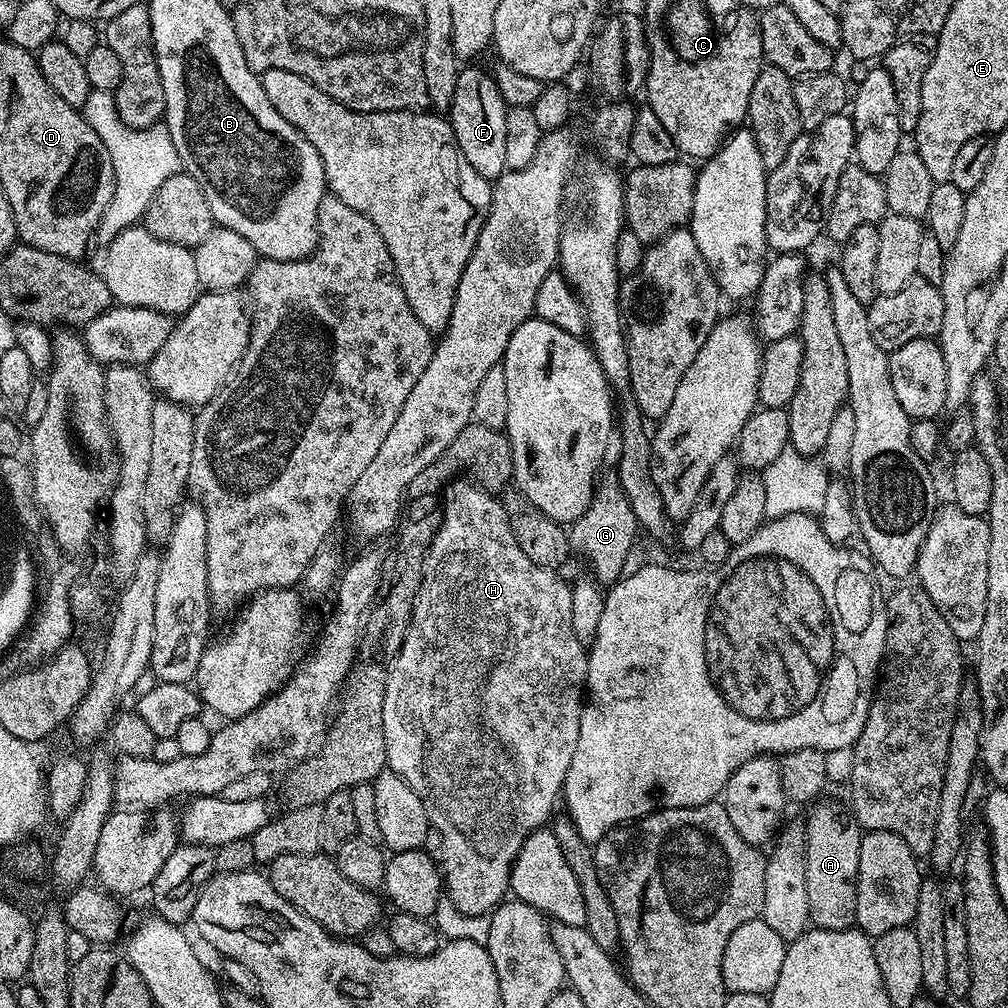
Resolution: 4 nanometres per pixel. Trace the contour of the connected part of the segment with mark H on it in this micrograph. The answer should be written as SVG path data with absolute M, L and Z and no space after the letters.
M453 479L447 485L446 496L449 496L449 500L445 504L443 501L440 526L424 556L424 569L420 575L420 585L416 591L412 617L404 641L386 664L382 730L386 738L387 767L401 776L410 790L418 794L418 798L422 798L429 825L436 828L438 834L442 834L442 888L446 899L462 914L488 916L509 891L512 863L520 855L522 842L535 828L545 827L549 823L553 815L552 807L561 799L566 770L570 766L570 758L574 758L578 742L580 710L588 679L588 654L585 645L574 634L574 626L570 626L572 589L569 581L564 581L559 576L559 571L530 562L530 558L522 554L522 546L514 542L503 503L493 493L485 492L467 479L460 479Z

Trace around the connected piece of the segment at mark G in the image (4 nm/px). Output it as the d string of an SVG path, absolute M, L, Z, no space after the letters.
M612 474L603 480L604 477L593 487L590 506L586 506L584 513L570 526L570 548L575 555L577 552L588 559L588 564L592 567L591 575L601 585L611 586L629 567L627 564L628 555L632 552L632 535L637 535L638 525L619 480Z

